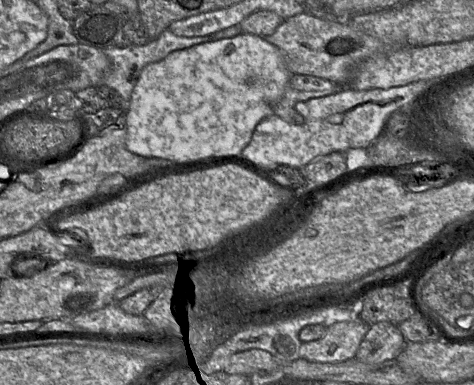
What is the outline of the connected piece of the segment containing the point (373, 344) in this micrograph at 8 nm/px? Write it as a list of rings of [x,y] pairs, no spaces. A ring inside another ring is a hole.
[[[378,322],[370,325],[355,358],[367,364],[391,362],[396,360],[405,345],[406,340],[398,325]]]

